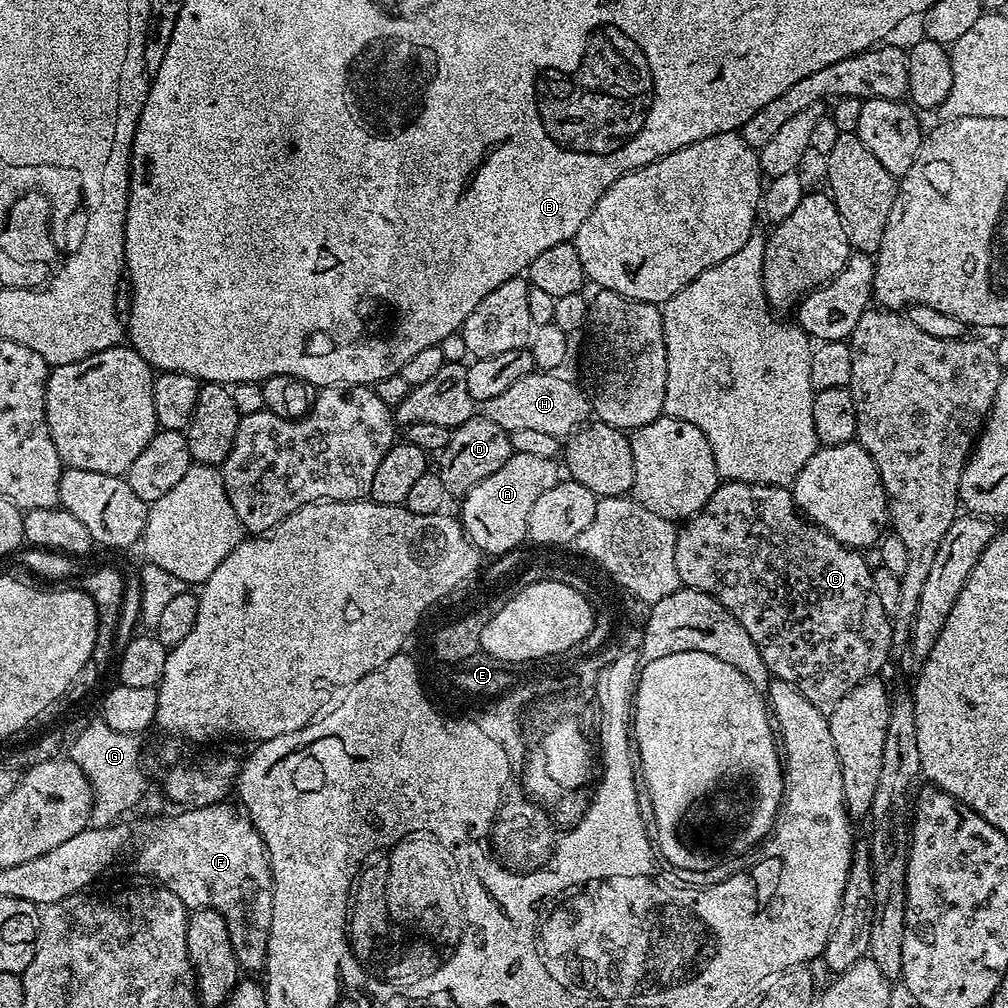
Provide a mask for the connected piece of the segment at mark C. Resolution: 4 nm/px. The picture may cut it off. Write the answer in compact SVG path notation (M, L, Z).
M729 480L717 486L712 497L708 499L707 506L677 531L674 546L674 566L678 566L681 585L698 590L702 594L710 594L710 598L714 598L726 610L730 610L730 614L734 614L734 618L742 622L746 634L754 638L758 646L758 654L762 654L762 662L766 662L768 672L777 680L785 680L793 684L803 696L810 698L810 702L814 702L814 706L818 706L820 712L825 714L832 712L834 706L838 706L838 702L842 702L842 698L846 698L846 694L854 690L854 686L875 677L879 673L876 671L884 663L889 663L892 655L890 613L882 610L878 590L874 590L873 569L868 568L867 562L860 556L863 555L857 549L844 547L825 528L819 528L805 518L793 502L792 493L787 487L779 484L744 484L741 480Z

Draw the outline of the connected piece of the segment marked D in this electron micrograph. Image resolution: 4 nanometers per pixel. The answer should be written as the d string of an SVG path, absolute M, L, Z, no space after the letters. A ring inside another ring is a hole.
M474 414L466 422L462 422L462 426L451 429L451 433L450 442L439 453L438 471L442 486L446 486L446 490L453 497L460 498L471 488L478 486L482 478L490 478L494 470L502 470L513 451L509 433L481 414Z

